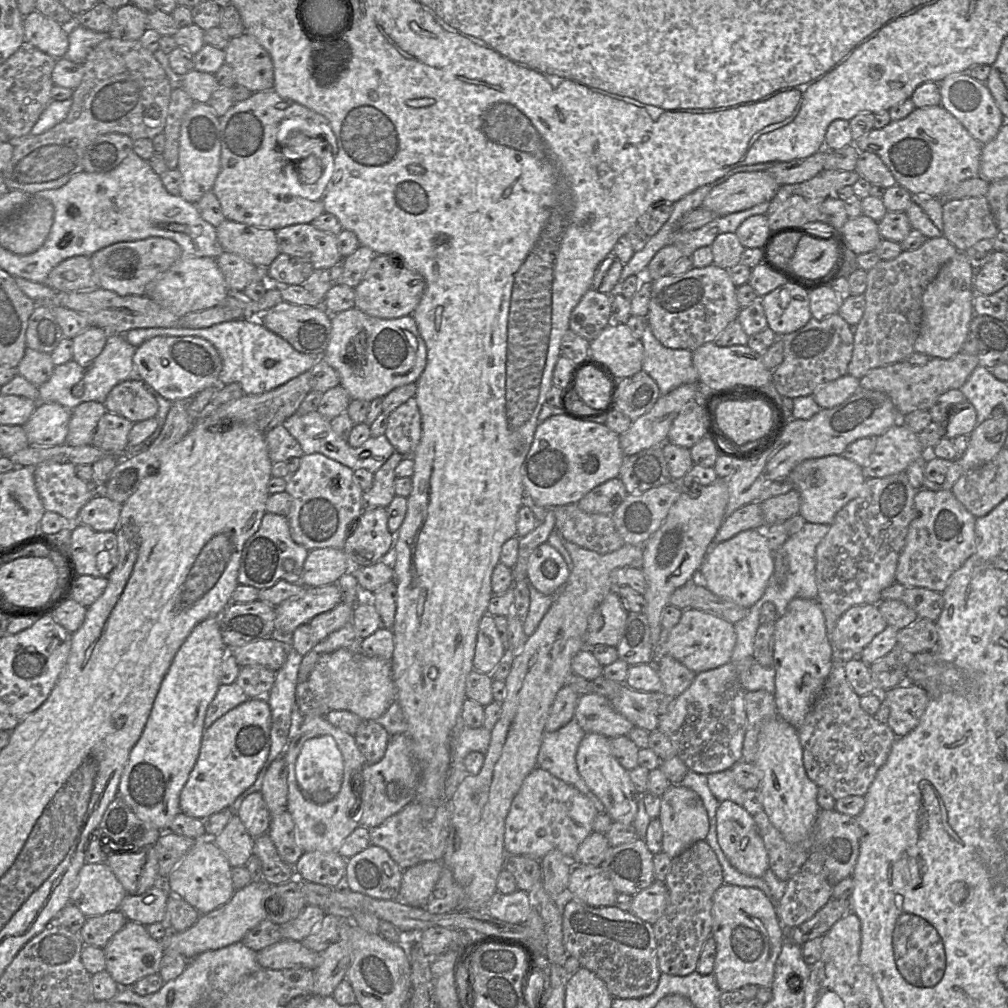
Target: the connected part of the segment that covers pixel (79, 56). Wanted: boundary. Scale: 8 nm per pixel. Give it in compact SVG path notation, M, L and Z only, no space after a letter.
M71 25L68 27L69 47L64 58L83 65L91 50L107 38L108 32L96 32L82 25Z

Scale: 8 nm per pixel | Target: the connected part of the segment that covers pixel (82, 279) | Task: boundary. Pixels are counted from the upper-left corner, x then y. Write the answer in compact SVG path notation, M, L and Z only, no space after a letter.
M74 256L62 261L51 270L44 284L62 292L100 288L88 256Z

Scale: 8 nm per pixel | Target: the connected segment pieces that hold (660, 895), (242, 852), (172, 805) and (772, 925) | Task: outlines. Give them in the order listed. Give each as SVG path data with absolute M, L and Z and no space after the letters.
M655 880L649 887L632 896L629 912L653 925L664 913L667 903L665 883Z
M237 815L212 840L227 858L230 866L245 866L252 855L253 837L246 831Z
M209 617L198 623L177 650L161 682L143 732L132 748L120 778L118 797L124 800L139 819L162 832L168 831L180 812L179 796L197 761L205 730L206 711L220 686L220 667L229 653L229 648L222 640L218 621L219 617Z
M722 884L713 895L712 932L716 942L713 975L722 992L749 984L771 987L775 963L784 943L774 903L759 889Z

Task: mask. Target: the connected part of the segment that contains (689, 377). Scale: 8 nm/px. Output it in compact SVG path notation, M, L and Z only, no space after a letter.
M646 325L640 338L644 347L642 370L657 383L661 395L683 384L699 382L692 351L663 346Z

